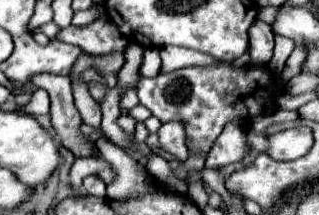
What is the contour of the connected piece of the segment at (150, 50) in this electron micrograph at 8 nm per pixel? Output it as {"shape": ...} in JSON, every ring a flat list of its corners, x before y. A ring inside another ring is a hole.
{"shape":[[147,47,143,53,143,61,139,67,139,73,145,77,157,75,161,69,161,59,159,59,159,49,157,47]]}

